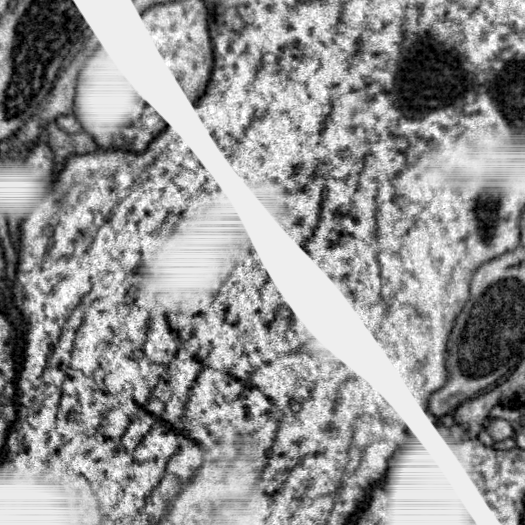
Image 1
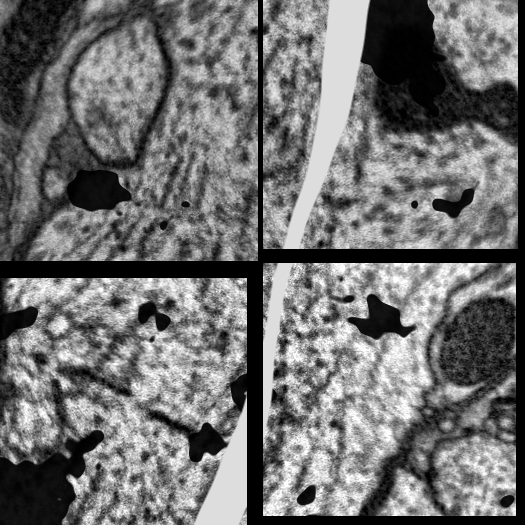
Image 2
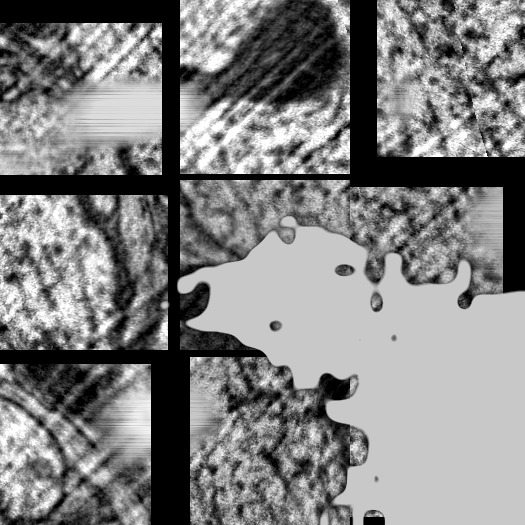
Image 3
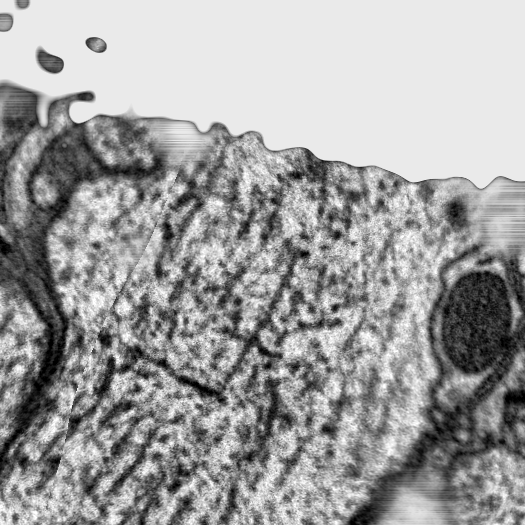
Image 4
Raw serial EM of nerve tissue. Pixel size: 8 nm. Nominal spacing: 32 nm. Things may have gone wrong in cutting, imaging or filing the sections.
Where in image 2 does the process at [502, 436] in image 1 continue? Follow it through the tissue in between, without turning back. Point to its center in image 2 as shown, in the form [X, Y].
[506, 422]

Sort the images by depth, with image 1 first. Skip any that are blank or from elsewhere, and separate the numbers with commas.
1, 4, 2, 3

